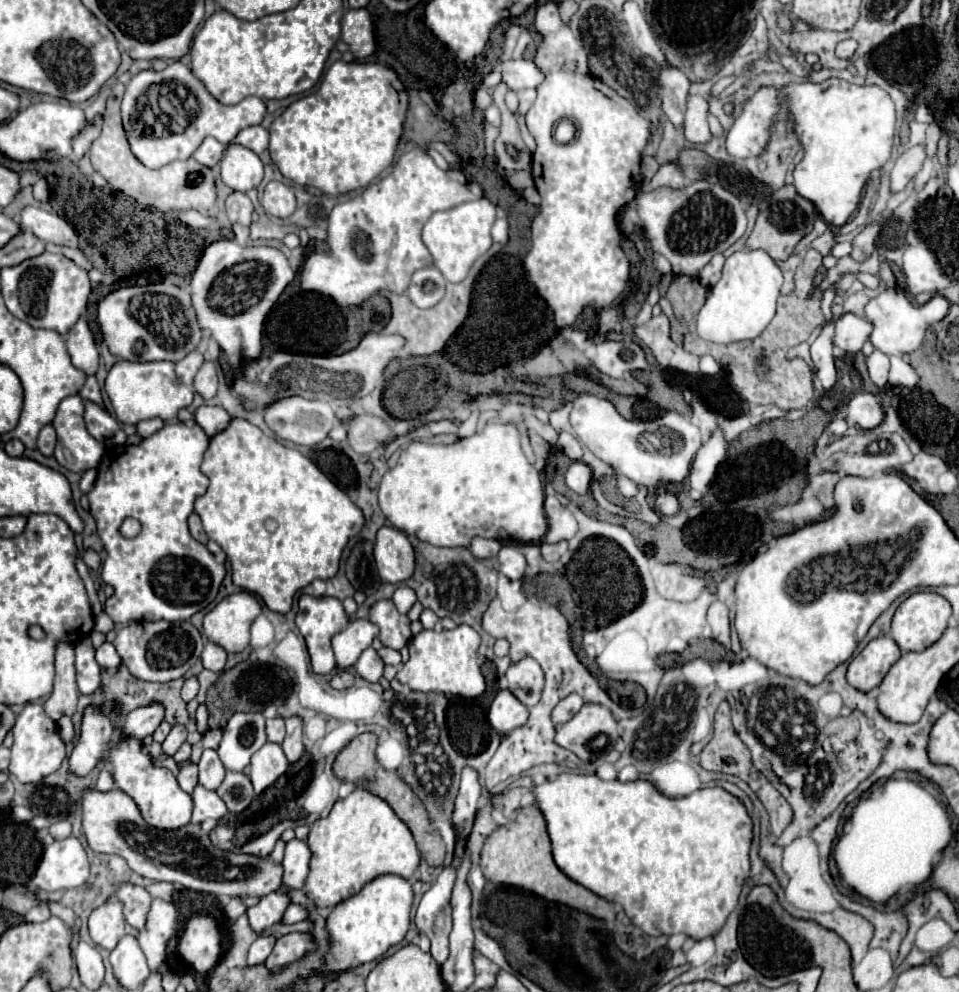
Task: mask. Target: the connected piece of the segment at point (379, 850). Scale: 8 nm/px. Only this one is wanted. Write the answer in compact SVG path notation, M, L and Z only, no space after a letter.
M360 786L354 788L354 792L348 798L338 800L326 818L318 818L312 824L308 834L308 848L312 850L312 860L304 890L318 908L334 908L336 904L354 896L362 890L362 886L366 886L370 880L382 874L396 874L406 880L412 880L420 864L420 852L406 824L398 820L398 816L394 816L394 810L382 798L370 794L366 788Z

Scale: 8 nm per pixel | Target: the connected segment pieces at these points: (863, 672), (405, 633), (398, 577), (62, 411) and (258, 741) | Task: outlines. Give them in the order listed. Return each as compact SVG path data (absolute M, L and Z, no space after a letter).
M890 636L874 638L866 644L866 648L848 664L846 680L860 692L870 692L876 688L890 666L902 656L900 648Z
M380 600L370 608L370 622L380 628L380 642L392 650L402 650L410 640L410 618L400 614L392 600Z
M384 526L378 530L374 544L376 570L382 582L400 584L414 572L414 550L404 532Z
M78 394L60 402L52 426L58 434L54 456L60 466L82 474L100 464L104 446L88 434L84 426L84 400Z
M238 712L228 720L224 728L224 736L218 746L218 758L226 770L242 772L250 764L252 754L262 748L264 742L264 716Z

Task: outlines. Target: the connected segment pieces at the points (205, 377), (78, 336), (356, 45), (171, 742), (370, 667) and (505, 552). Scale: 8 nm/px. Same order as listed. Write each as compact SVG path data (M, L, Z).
M204 362L202 368L198 370L196 378L194 378L194 390L210 400L216 396L216 388L218 388L218 376L216 376L216 366L212 362Z
M84 316L70 328L70 332L66 332L66 344L68 344L68 354L72 358L72 364L82 372L86 372L88 376L96 374L98 350Z
M366 8L346 12L346 16L342 18L342 40L358 60L368 58L374 52L372 20Z
M174 726L174 728L170 730L170 734L166 736L166 740L162 742L162 752L164 752L166 756L174 756L176 750L184 744L184 740L186 740L186 730L184 730L184 726Z
M366 648L354 668L366 682L378 682L384 672L384 662L374 648Z
M502 546L498 552L498 570L510 580L520 580L526 572L526 558L514 546Z

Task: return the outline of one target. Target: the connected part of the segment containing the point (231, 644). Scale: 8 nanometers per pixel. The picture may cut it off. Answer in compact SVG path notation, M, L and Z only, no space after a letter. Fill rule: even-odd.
M250 592L226 596L204 616L204 634L226 652L242 652L250 642L250 624L262 612L260 602Z

